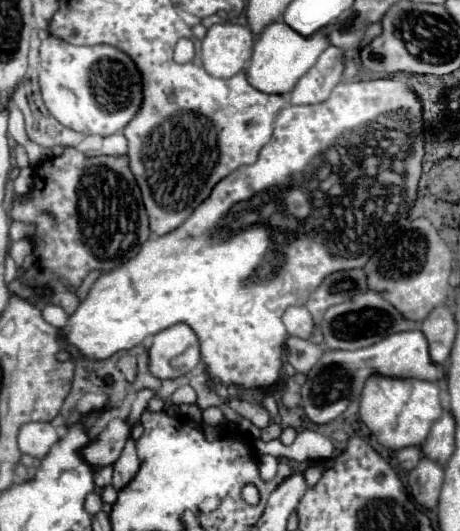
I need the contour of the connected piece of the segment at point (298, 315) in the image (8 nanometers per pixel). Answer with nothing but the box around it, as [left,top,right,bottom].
[283,306,315,338]

